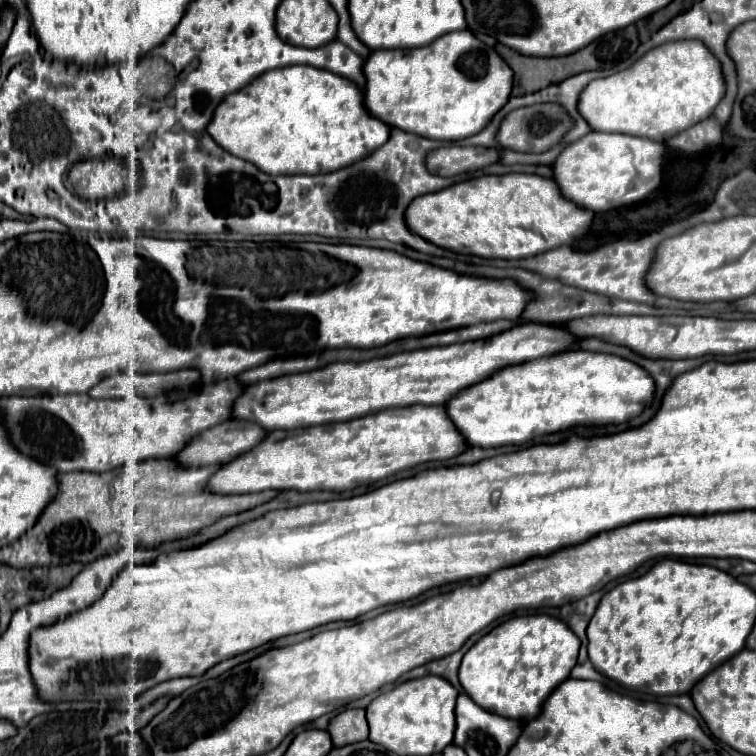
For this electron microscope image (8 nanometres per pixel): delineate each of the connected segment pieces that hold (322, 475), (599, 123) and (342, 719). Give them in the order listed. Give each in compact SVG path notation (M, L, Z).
M443 405L385 409L337 425L317 425L289 433L273 431L261 445L223 465L223 469L209 479L209 491L225 495L267 489L345 491L391 477L419 463L453 459L465 449L469 449L469 445Z
M685 39L647 51L625 71L593 79L581 93L579 113L595 131L667 141L681 133L681 129L689 129L689 125L711 117L721 93L725 93L725 83L721 81L717 57L713 57L701 41Z
M345 709L329 723L329 735L335 747L367 739L367 721L363 709Z

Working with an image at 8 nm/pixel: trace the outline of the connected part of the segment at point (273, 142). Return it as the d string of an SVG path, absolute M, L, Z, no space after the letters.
M291 65L273 69L253 79L245 89L231 93L219 103L209 129L211 137L231 155L237 155L269 175L317 175L345 169L353 161L361 161L373 149L385 145L391 137L391 127L373 117L363 103L363 91L349 79L309 65Z

